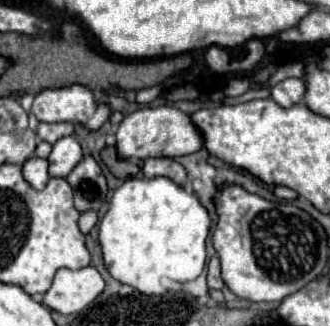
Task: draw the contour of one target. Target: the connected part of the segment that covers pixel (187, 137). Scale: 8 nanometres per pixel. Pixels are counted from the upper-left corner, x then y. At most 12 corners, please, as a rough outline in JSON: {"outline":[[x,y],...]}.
{"outline":[[146,107],[122,119],[118,159],[202,149],[190,117]]}

